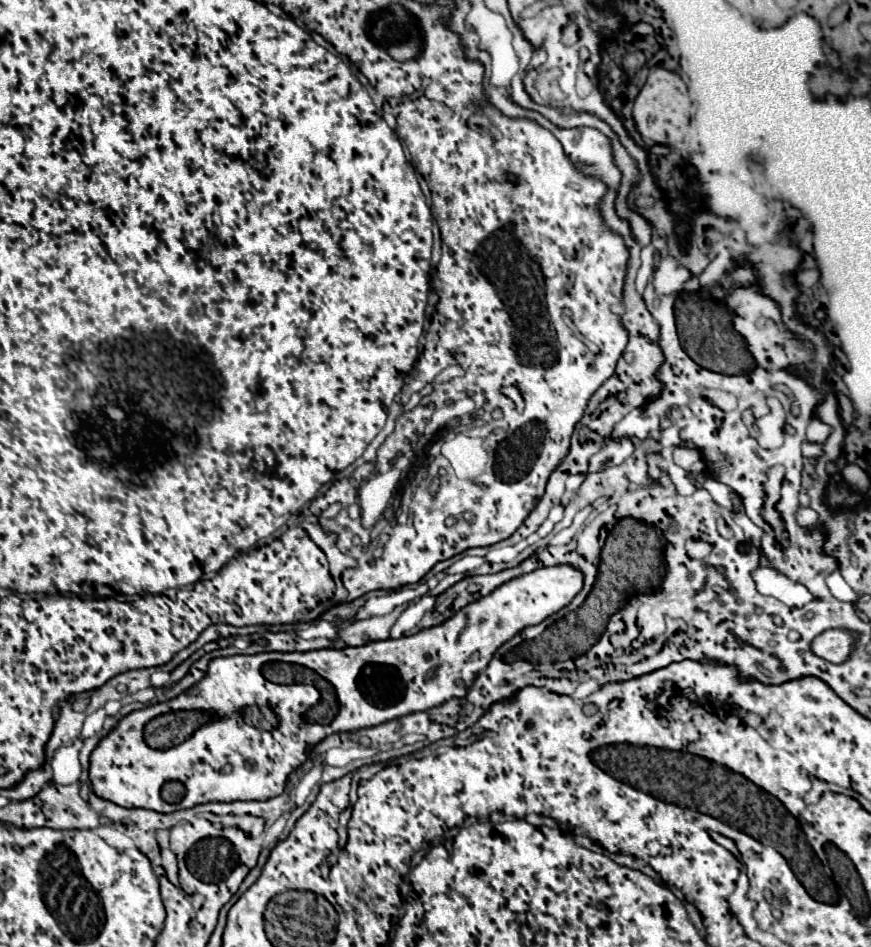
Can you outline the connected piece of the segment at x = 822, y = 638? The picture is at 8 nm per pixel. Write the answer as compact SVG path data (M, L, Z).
M825 630L811 642L811 652L821 658L829 658L833 662L847 660L851 646L855 642L855 634L847 630Z

